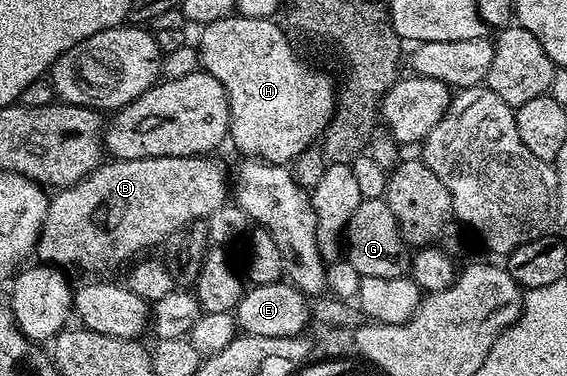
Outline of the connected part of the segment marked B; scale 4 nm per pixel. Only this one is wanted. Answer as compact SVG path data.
M200 155L197 157L146 157L145 159L125 159L116 161L107 159L100 163L87 177L82 178L73 186L60 188L47 203L47 214L43 220L43 226L39 232L39 241L35 245L34 256L40 262L53 265L56 267L68 267L67 265L76 265L79 269L88 269L91 275L103 275L106 269L113 269L122 261L130 262L142 249L151 249L162 246L163 240L173 231L177 231L182 225L187 225L191 221L202 221L217 207L228 204L229 201L229 173L223 170L223 165L211 155Z

